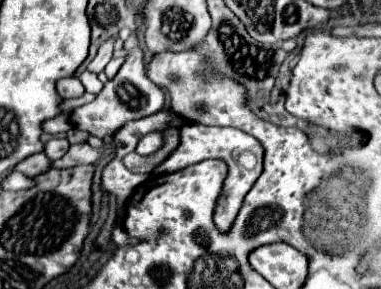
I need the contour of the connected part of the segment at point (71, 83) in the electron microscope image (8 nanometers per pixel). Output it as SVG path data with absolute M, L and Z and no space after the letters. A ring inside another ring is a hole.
M71 76L71 78L63 78L63 80L57 82L57 92L67 100L67 98L79 98L79 96L83 96L85 88L79 82L79 78Z

